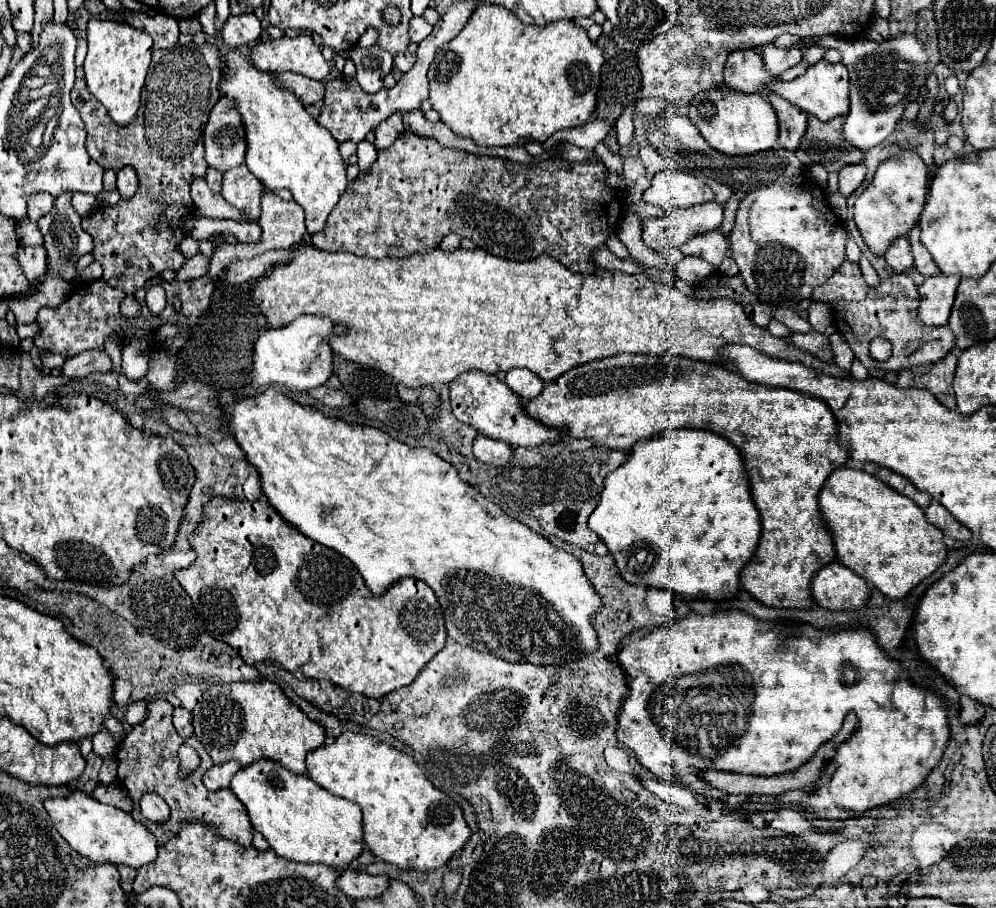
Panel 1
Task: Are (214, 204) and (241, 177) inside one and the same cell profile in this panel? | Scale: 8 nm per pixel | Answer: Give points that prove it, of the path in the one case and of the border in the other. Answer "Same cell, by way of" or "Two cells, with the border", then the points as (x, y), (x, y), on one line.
Two cells, with the border (220, 193), (231, 206), (245, 214), (248, 221)

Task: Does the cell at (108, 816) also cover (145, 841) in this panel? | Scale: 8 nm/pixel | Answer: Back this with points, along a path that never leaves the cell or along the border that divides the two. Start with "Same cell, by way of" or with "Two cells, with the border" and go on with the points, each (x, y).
Same cell, by way of (126, 834)

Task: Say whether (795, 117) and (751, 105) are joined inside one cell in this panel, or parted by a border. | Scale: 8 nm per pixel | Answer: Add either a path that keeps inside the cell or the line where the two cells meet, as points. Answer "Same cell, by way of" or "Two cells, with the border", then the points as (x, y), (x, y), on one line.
Two cells, with the border (767, 96), (769, 102), (771, 103), (771, 106), (773, 106), (775, 112), (777, 113), (777, 118), (779, 121), (779, 148)

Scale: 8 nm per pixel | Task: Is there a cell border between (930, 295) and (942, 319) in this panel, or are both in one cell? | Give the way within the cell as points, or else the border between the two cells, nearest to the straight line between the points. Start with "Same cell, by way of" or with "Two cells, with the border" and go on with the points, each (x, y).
Same cell, by way of (943, 310)

